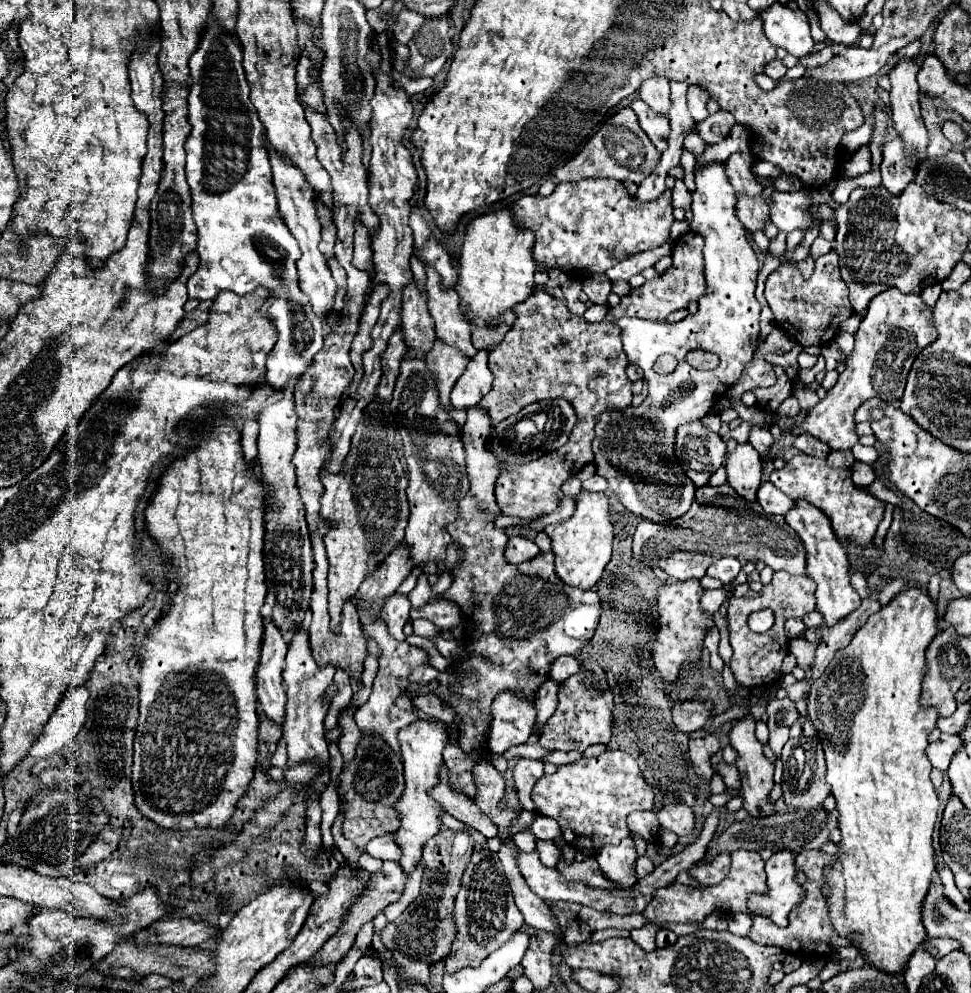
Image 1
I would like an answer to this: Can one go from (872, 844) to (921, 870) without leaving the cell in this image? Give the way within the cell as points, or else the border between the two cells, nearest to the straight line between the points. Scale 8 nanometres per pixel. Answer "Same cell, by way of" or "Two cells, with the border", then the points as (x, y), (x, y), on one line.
Same cell, by way of (895, 862)

